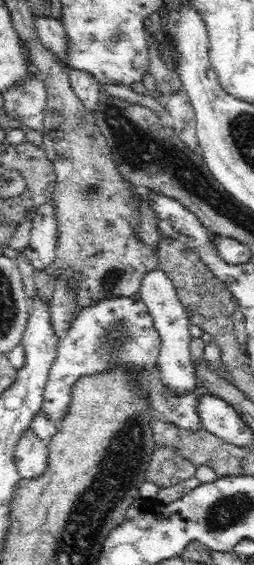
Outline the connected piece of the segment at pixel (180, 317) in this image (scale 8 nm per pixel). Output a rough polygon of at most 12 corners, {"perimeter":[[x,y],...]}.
{"perimeter":[[160,266],[140,287],[161,347],[158,375],[172,393],[197,389],[189,320]]}

